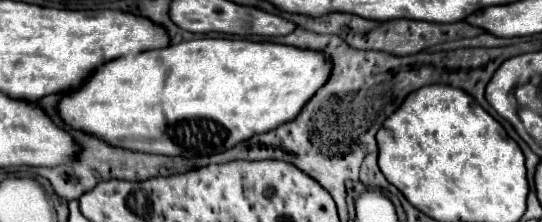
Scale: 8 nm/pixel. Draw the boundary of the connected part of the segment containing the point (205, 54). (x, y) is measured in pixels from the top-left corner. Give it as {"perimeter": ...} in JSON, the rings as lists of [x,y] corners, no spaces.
{"perimeter":[[[196,38],[102,64],[80,88],[64,92],[56,110],[62,122],[72,130],[96,136],[114,148],[184,158],[212,156],[296,118],[326,78],[328,64],[324,64],[324,56],[316,56],[316,52],[300,52],[298,48],[272,42]]]}

